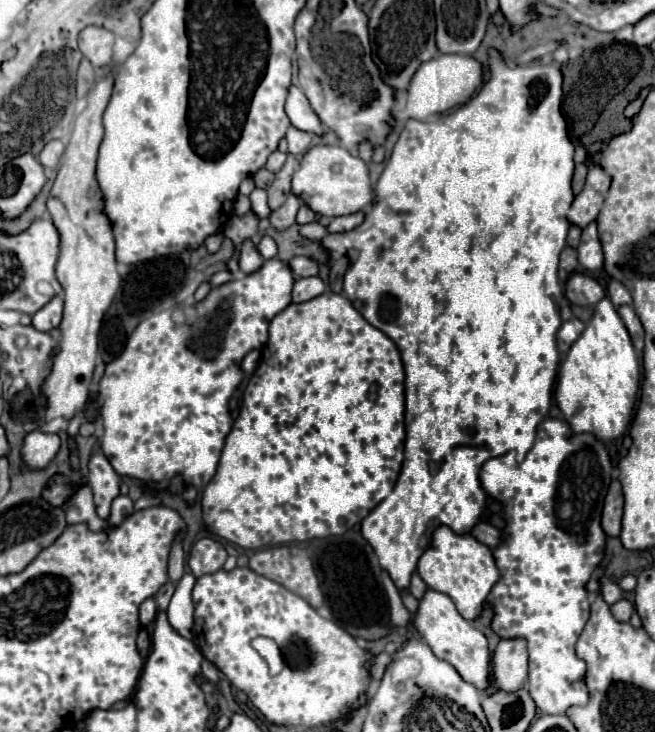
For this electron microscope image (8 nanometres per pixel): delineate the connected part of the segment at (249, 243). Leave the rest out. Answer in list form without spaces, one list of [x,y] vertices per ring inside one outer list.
[[[245,240],[241,244],[241,254],[239,254],[239,268],[243,274],[251,274],[255,270],[259,270],[263,264],[263,258],[255,246],[255,240]]]

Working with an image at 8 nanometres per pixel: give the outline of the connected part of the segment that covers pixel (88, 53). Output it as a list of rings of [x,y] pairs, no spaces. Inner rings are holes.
[[[87,26],[79,34],[79,50],[93,66],[109,66],[111,54],[113,54],[113,32],[99,28],[99,26]]]

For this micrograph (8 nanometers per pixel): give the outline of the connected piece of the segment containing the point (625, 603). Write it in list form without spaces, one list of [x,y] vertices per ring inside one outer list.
[[[619,600],[617,604],[611,606],[611,614],[613,614],[619,622],[629,622],[631,612],[633,612],[633,606],[631,606],[629,600]]]

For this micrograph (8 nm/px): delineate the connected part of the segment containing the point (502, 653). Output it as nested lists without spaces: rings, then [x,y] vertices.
[[[521,638],[501,640],[491,658],[491,676],[499,690],[511,694],[527,684],[527,644]]]

